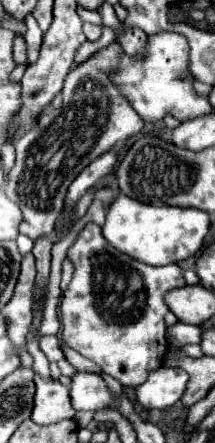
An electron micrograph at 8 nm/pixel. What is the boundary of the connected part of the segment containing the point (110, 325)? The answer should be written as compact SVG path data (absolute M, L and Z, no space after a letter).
M88 223L80 231L76 241L70 245L66 257L74 265L74 277L68 285L68 291L62 295L60 303L62 339L82 357L92 359L106 375L114 377L122 387L134 389L138 383L144 383L144 379L148 379L148 371L160 367L166 357L168 341L164 313L168 311L168 305L164 301L164 295L172 289L186 285L182 269L176 263L152 267L120 253L102 237L102 229L96 223Z

